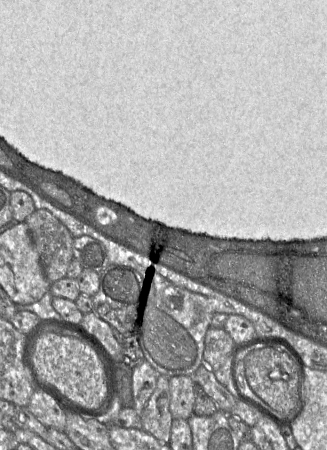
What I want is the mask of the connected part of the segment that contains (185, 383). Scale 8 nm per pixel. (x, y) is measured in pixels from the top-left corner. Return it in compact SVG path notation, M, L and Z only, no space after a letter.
M176 376L170 378L170 411L174 419L189 420L194 415L197 384L193 377Z

